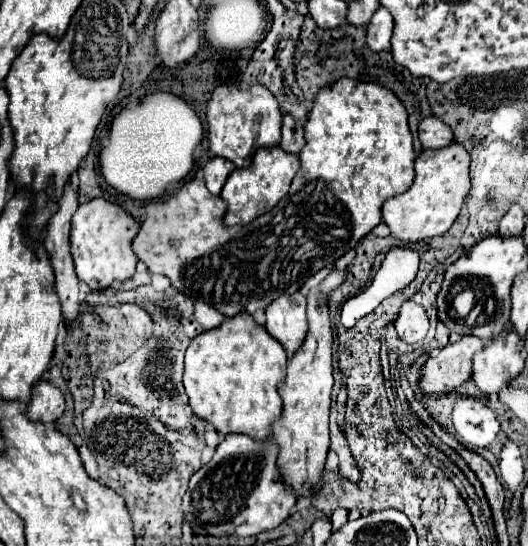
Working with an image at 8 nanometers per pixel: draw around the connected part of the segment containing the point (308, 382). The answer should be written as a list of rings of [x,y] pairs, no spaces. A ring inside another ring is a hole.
[[[331,270],[327,278],[307,294],[307,320],[309,330],[299,350],[289,358],[287,376],[279,384],[279,396],[283,400],[283,412],[273,424],[273,436],[279,444],[279,468],[285,480],[293,486],[297,496],[303,492],[303,482],[309,482],[313,490],[319,490],[319,476],[325,468],[329,450],[329,406],[333,388],[331,368],[331,342],[333,330],[329,320],[329,294],[345,282],[347,270]]]

